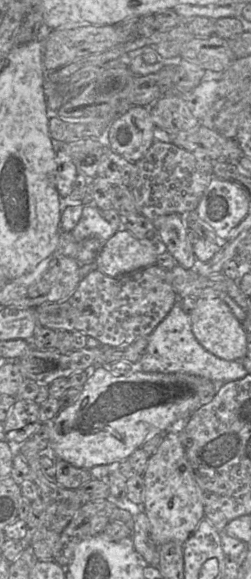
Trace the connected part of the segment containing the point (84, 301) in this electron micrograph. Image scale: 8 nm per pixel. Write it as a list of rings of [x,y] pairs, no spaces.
[[[154,264],[116,278],[111,278],[98,270],[94,270],[81,279],[69,298],[64,301],[38,306],[36,313],[40,326],[55,331],[80,331],[86,336],[97,339],[101,346],[119,346],[132,344],[141,337],[148,337],[167,316],[178,299],[169,281],[168,270]]]

